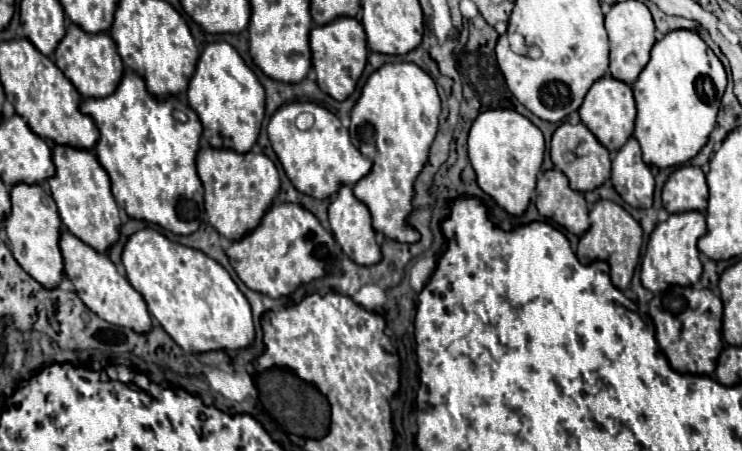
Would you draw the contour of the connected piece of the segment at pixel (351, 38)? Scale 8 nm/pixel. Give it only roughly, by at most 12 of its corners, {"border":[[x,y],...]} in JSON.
{"border":[[337,17],[309,33],[317,85],[349,97],[369,55],[363,25]]}

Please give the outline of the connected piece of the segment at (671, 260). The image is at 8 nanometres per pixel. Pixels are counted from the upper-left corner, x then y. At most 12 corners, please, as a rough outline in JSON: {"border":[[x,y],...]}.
{"border":[[699,211],[659,223],[641,261],[649,291],[695,285],[697,239],[707,233]]}

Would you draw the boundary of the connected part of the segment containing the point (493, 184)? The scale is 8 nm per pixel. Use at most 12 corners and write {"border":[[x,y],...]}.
{"border":[[489,109],[469,131],[479,187],[521,215],[545,139],[515,109]]}

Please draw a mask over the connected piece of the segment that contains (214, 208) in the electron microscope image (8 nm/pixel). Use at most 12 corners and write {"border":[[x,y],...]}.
{"border":[[203,147],[207,219],[229,241],[279,191],[263,153]]}

